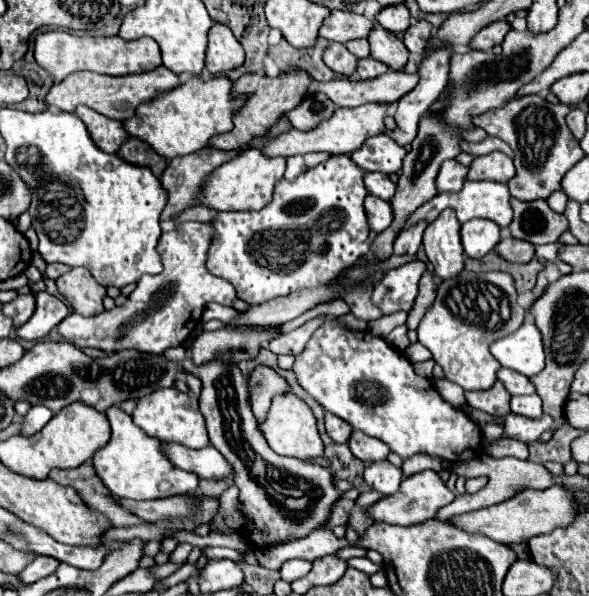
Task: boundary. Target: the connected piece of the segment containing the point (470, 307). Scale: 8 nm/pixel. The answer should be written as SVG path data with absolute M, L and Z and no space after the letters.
M464 270L456 278L448 278L438 286L436 300L426 310L426 314L418 326L418 340L432 352L434 362L442 366L446 380L462 386L464 390L488 390L496 382L496 372L500 368L500 362L496 358L492 358L488 346L494 340L516 332L524 322L524 314L526 314L526 310L522 306L518 306L514 282L508 274L504 274L504 272L476 274L476 272Z

